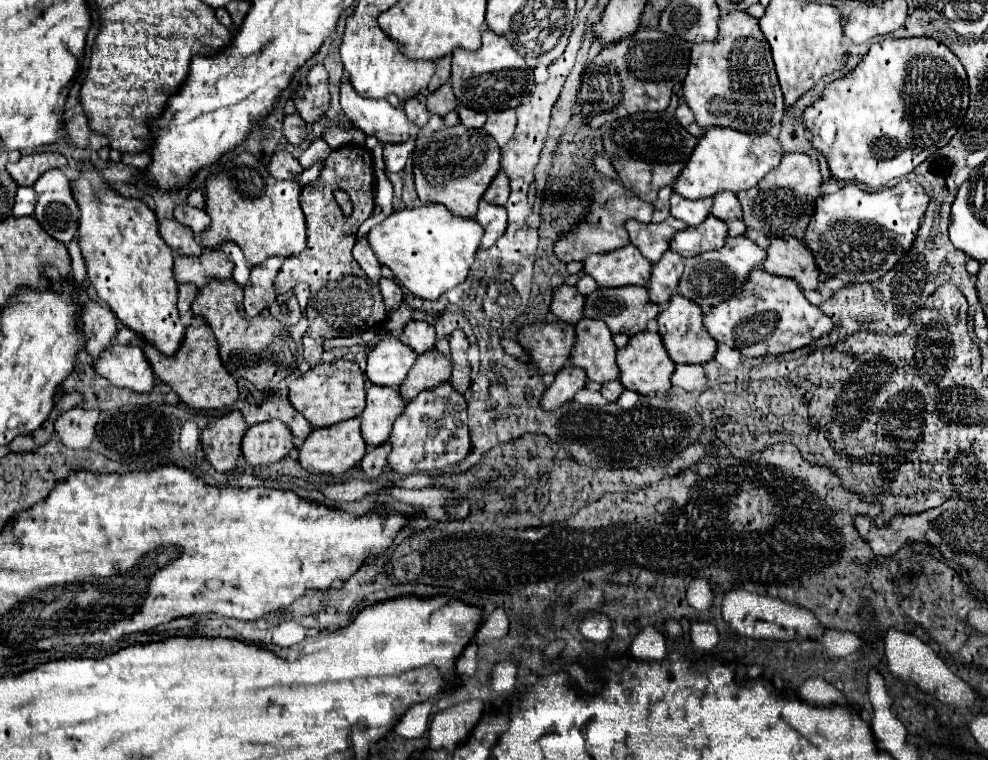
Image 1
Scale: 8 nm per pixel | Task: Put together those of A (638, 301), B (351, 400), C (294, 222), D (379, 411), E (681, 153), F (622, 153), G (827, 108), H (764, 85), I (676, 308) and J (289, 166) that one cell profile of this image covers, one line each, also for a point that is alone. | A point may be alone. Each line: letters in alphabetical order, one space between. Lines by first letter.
A
B
C
D
E F
G
H
I
J

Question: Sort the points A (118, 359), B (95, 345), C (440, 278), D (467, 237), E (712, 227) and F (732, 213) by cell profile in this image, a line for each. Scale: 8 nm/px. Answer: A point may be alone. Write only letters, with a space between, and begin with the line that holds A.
A
B
C D
E
F

